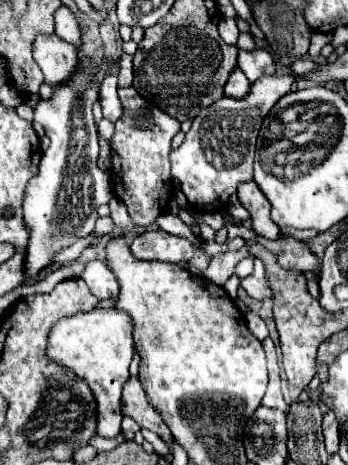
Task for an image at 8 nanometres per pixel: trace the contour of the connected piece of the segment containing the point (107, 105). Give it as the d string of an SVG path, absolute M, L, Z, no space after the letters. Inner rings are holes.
M107 75L101 83L99 103L103 107L103 117L109 121L117 121L121 117L121 101L117 97L117 77Z

